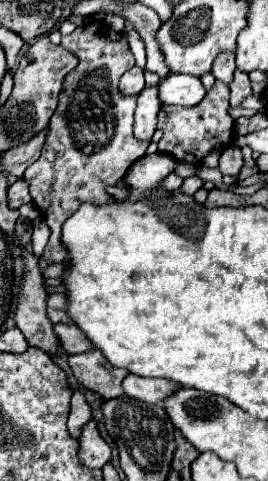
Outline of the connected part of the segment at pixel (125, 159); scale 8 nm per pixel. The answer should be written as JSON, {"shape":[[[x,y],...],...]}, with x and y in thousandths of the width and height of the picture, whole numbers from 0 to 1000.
{"shape":[[[336,44],[231,77],[231,94],[291,114],[299,131],[239,164],[224,214],[187,247],[149,331],[90,360],[127,430],[194,476],[187,501],[149,534],[149,555],[172,555],[179,543],[239,547],[254,526],[224,501],[231,464],[321,418],[358,426],[396,422],[418,410],[396,401],[396,389],[433,385],[478,347],[545,322],[560,301],[507,289],[493,272],[507,202],[455,202],[440,189],[440,164],[507,135],[470,77],[388,44]]]}

